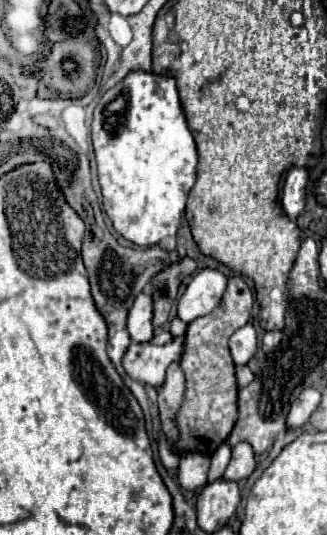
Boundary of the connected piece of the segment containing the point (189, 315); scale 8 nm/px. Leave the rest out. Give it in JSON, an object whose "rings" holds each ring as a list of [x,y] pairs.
{"rings":[[[203,268],[187,286],[179,300],[177,316],[183,322],[191,322],[199,316],[209,314],[219,302],[227,288],[227,276],[217,268]]]}

